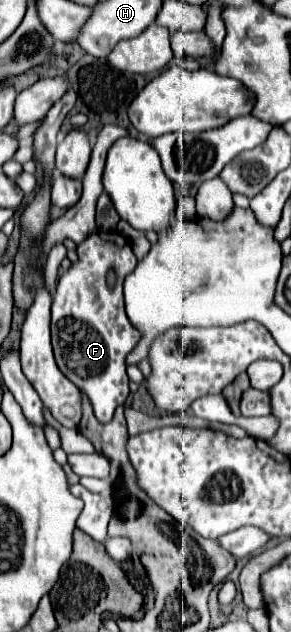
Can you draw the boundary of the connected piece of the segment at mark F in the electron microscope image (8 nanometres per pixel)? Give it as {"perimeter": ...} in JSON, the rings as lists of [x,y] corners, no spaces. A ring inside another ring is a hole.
{"perimeter":[[[101,230],[77,246],[77,256],[79,260],[57,280],[51,306],[51,342],[59,370],[87,392],[97,420],[109,422],[115,408],[129,396],[125,356],[141,340],[141,332],[127,318],[123,302],[123,278],[133,272],[137,258],[123,234]],[[109,270],[117,276],[113,286],[107,282]]]}

